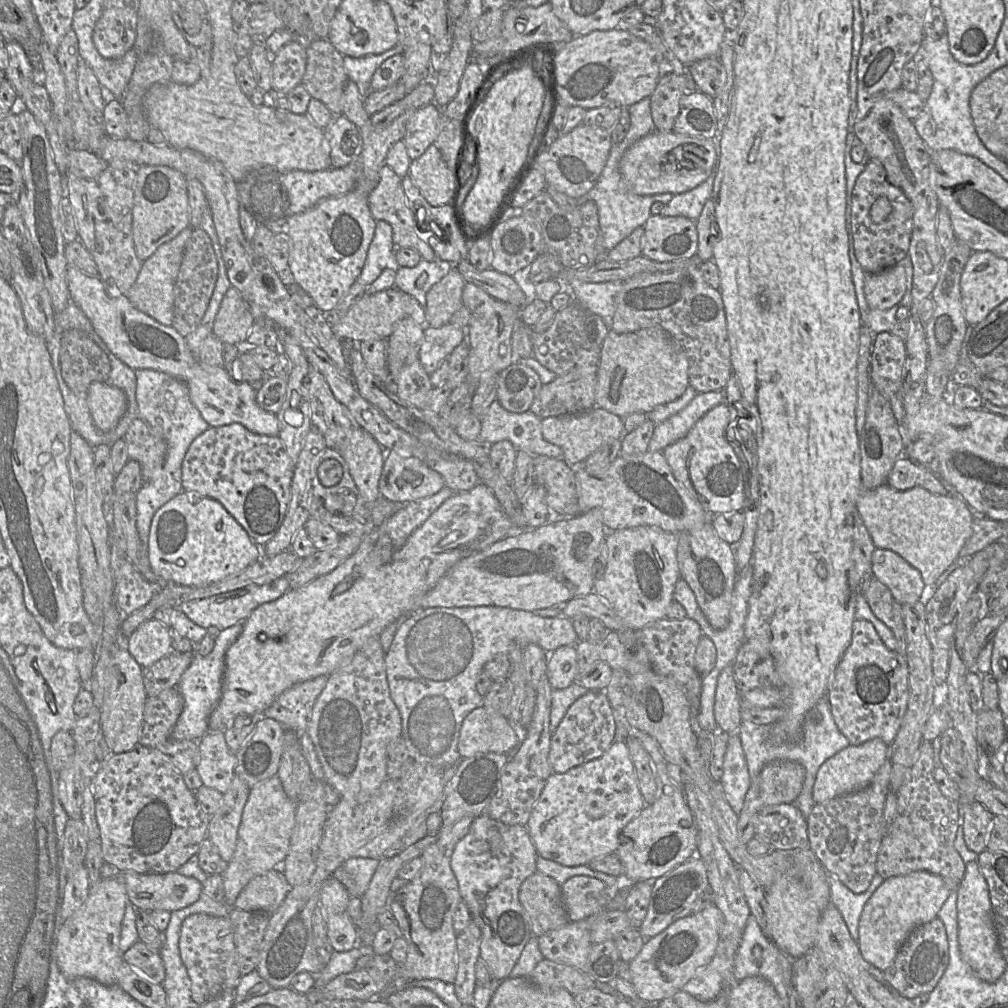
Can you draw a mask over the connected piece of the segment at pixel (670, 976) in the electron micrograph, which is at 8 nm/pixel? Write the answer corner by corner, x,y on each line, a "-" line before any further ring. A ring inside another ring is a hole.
713,903
699,913
675,920
664,931
646,940
640,953
630,962
631,983
639,1000
658,1003
682,990
716,954
721,922
722,913

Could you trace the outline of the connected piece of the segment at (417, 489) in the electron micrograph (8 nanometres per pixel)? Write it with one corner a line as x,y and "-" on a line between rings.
388,450
386,452
379,479
379,492
381,497
398,504
405,504
432,496
444,486
445,482
443,477
419,459
412,456
401,456
394,450

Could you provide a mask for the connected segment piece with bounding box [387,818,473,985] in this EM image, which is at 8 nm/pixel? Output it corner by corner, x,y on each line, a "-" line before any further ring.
472,820
458,821
430,845
420,856
422,868
419,875
389,897
387,908
393,913
401,936
408,944
407,959
398,966
390,985
409,985
409,982
428,979
455,982
458,953
453,917
458,904
463,901
451,867
451,856
456,844
468,833

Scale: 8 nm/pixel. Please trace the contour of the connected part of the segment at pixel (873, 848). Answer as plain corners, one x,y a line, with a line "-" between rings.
889,747
889,758
880,767
867,787
823,803
816,803
807,819
810,848
830,875
836,876
855,894
866,891
874,875
877,873
877,855
881,842
885,836
883,809
887,794
890,791
891,770
892,765

